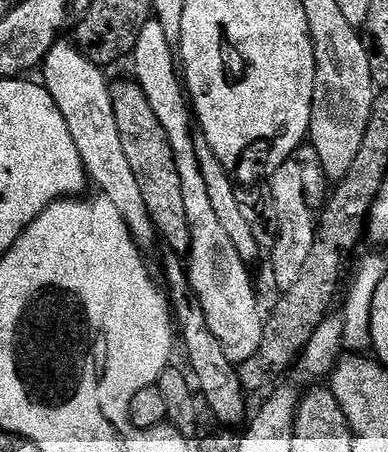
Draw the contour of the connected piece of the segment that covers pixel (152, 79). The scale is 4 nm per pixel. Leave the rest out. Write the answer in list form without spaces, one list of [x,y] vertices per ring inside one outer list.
[[[150,20],[146,28],[138,32],[138,44],[132,49],[130,62],[136,65],[135,82],[142,92],[146,92],[146,100],[150,100],[154,116],[158,116],[158,124],[166,128],[168,143],[174,152],[174,164],[178,164],[182,201],[192,237],[192,250],[186,255],[188,279],[194,292],[198,292],[202,312],[206,312],[206,324],[210,324],[210,332],[214,332],[218,344],[222,344],[222,352],[226,352],[231,362],[245,362],[258,352],[262,344],[266,318],[260,315],[260,302],[256,299],[252,278],[248,275],[249,263],[238,256],[238,248],[234,248],[230,236],[226,236],[226,228],[222,228],[211,204],[202,168],[198,168],[198,156],[194,152],[194,115],[186,87],[178,73],[177,51],[174,44],[166,40],[162,24]]]

